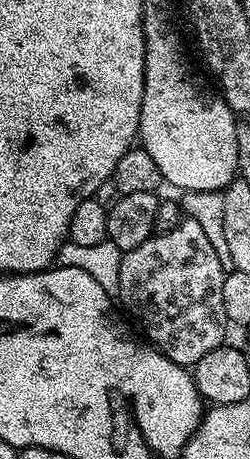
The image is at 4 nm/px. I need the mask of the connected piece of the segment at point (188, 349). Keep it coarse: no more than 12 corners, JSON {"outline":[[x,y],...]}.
{"outline":[[184,217],[119,260],[118,301],[193,368],[229,331],[224,270]]}

